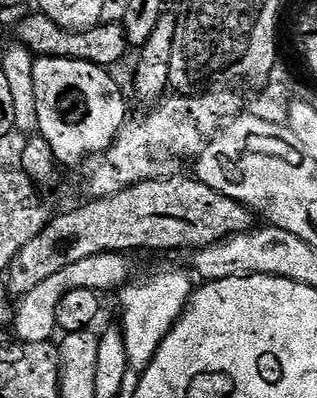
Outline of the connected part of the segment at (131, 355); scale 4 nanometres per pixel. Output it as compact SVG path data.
M164 270L161 274L152 274L145 282L133 281L119 291L120 314L124 317L122 333L128 365L142 372L158 352L162 340L172 331L172 325L180 318L180 313L192 298L194 282L178 270Z

